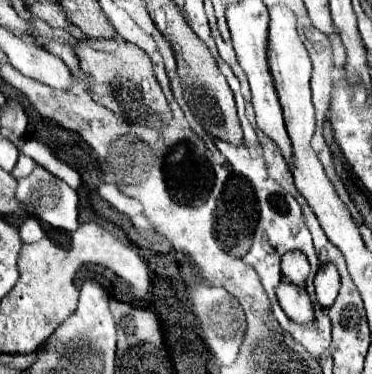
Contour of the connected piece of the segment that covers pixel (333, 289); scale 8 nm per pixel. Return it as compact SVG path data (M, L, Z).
M321 264L317 276L315 276L315 292L317 292L317 302L323 308L329 308L339 292L339 272L335 264Z

